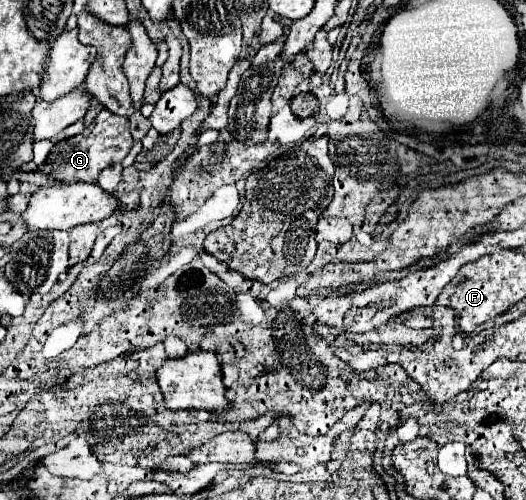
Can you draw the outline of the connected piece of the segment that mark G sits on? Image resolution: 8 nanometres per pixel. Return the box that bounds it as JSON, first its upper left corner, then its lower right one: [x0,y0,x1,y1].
[46,109,134,183]

